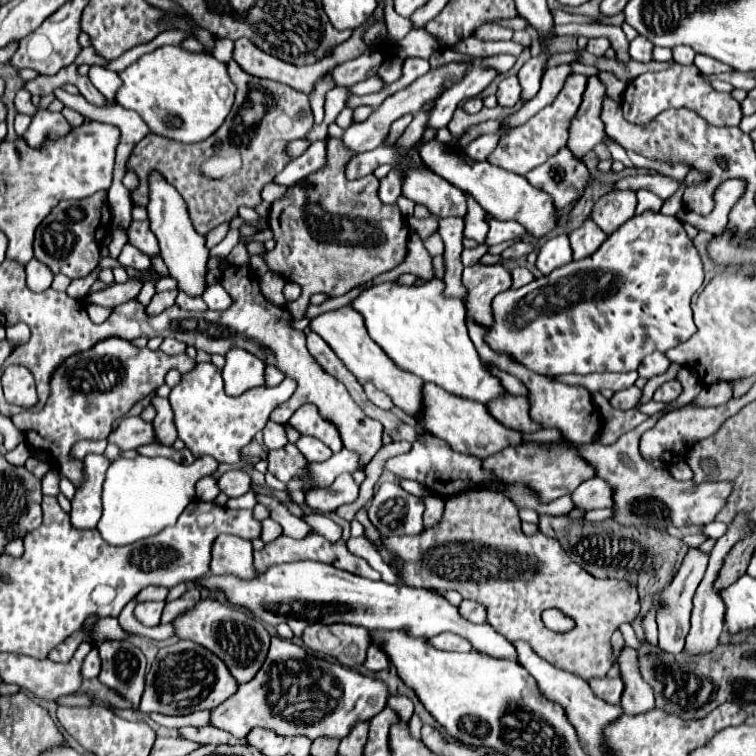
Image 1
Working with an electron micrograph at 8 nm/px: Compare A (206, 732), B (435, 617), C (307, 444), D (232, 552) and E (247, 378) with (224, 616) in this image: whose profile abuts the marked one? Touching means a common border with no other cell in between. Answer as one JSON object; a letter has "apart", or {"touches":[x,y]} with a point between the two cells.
{"A":"apart","B":{"touches":[247,611]},"C":"apart","D":"apart","E":"apart"}

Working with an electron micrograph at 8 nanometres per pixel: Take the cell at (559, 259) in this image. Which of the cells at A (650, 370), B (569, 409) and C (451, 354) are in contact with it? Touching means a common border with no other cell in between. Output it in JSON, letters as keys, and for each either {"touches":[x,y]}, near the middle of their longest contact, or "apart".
{"A":"apart","B":"apart","C":"apart"}

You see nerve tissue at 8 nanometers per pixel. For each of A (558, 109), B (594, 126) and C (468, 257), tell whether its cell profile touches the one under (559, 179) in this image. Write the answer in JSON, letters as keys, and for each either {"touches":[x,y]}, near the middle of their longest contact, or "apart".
{"A":{"touches":[544,161]},"B":{"touches":[573,152]},"C":"apart"}

